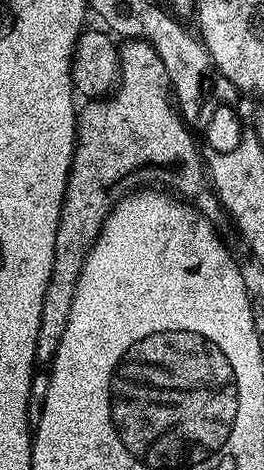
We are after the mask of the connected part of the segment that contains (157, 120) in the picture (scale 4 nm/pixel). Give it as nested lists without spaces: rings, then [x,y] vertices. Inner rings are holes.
[[[126,40],[120,46],[121,54],[121,77],[117,81],[117,88],[107,97],[90,100],[80,106],[77,114],[77,142],[73,152],[73,162],[71,171],[67,179],[67,187],[63,195],[63,207],[59,215],[59,227],[55,231],[55,263],[51,263],[51,279],[47,283],[47,295],[43,295],[43,315],[39,315],[39,339],[35,339],[35,355],[37,361],[43,363],[52,362],[53,356],[59,351],[59,343],[63,343],[63,331],[67,331],[67,315],[71,315],[71,299],[75,299],[75,287],[79,283],[79,275],[83,271],[83,263],[95,243],[95,239],[101,233],[103,223],[107,215],[113,210],[114,205],[126,196],[127,191],[137,191],[142,187],[160,187],[165,191],[172,191],[178,198],[193,199],[193,196],[201,189],[201,173],[203,177],[203,157],[197,154],[197,145],[193,142],[193,137],[189,134],[190,126],[186,124],[184,118],[178,112],[174,98],[171,96],[171,86],[167,71],[164,70],[163,62],[155,51],[155,47],[144,40]]]

